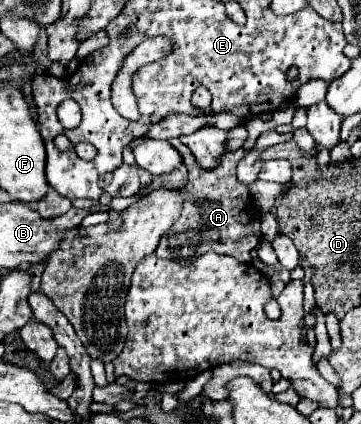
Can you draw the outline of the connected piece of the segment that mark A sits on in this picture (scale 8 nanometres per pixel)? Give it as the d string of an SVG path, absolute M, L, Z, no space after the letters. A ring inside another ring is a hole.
M271 130L262 134L250 150L238 149L226 152L224 159L220 161L220 167L212 171L204 171L198 167L196 159L192 159L192 153L188 147L184 147L178 139L172 139L170 145L178 149L182 155L184 165L188 167L188 183L182 193L182 211L176 223L162 235L156 255L162 259L170 259L176 263L192 263L192 259L198 259L206 251L230 255L234 259L240 259L242 263L250 263L250 251L260 243L260 217L256 217L256 209L250 197L250 191L246 185L240 185L236 179L236 163L246 155L248 151L262 151L268 147L285 143L292 138L292 132L279 134Z

